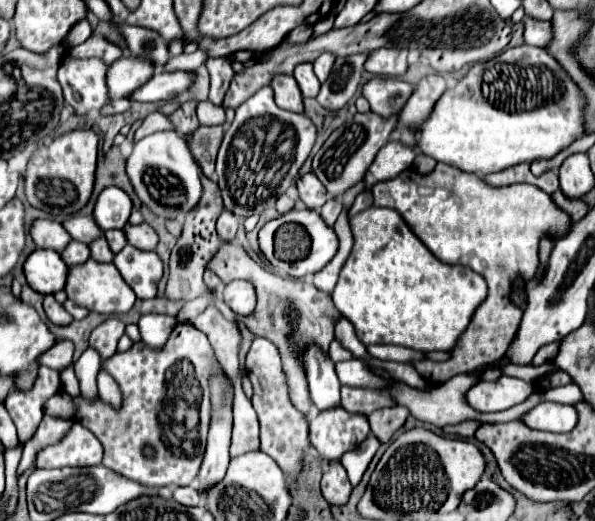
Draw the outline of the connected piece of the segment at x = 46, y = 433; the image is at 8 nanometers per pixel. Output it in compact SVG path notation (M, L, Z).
M46 415L38 427L38 431L34 433L34 437L24 445L24 451L22 451L22 461L18 465L17 477L20 473L24 473L28 467L34 467L36 463L36 457L42 449L50 447L50 445L56 445L60 443L68 431L72 429L74 421L72 419L64 419L64 417L52 417L52 415Z

